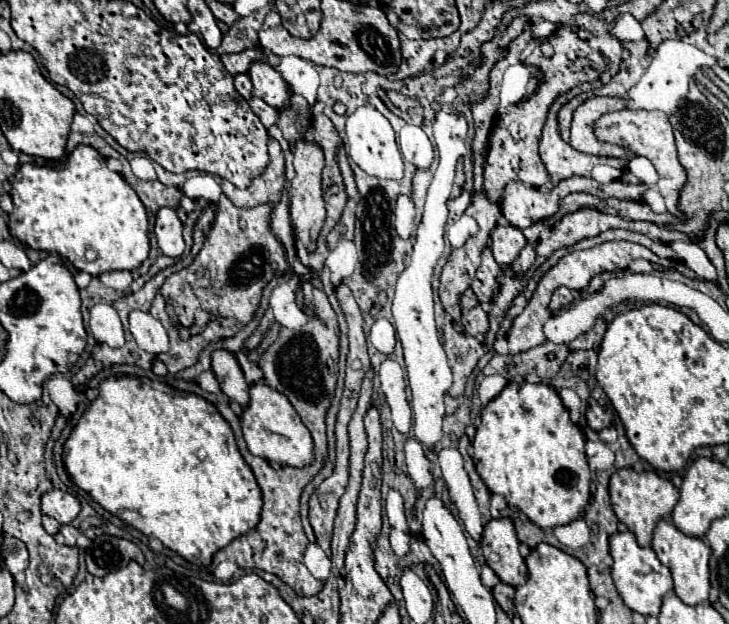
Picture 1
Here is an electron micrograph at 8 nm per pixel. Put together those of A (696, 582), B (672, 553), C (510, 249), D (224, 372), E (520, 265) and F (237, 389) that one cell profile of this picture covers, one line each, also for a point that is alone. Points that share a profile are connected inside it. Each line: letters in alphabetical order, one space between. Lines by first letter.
A B
C
D F
E

